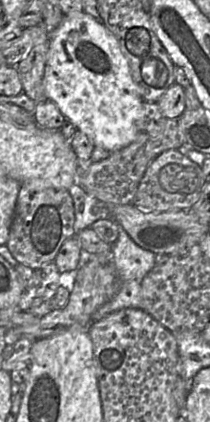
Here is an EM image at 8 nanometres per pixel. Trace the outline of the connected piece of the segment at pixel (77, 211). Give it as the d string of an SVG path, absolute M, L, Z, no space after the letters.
M74 183L68 191L74 205L75 233L90 228L97 220L110 218L106 205L88 195L78 184Z

